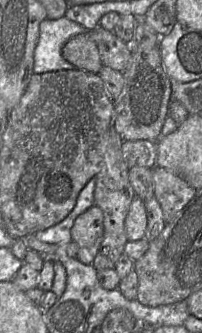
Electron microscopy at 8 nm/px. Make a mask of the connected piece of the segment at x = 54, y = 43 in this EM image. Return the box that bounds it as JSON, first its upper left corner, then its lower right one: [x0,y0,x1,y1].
[34,16,86,73]

